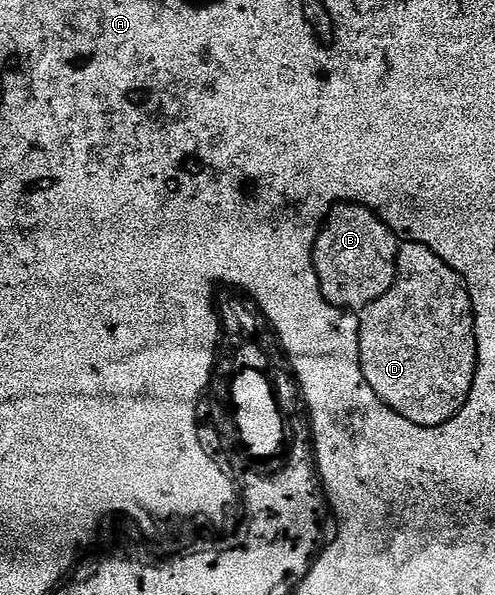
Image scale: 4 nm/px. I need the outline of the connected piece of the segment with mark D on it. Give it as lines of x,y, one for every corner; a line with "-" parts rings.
402,241
397,248
397,275
391,288
383,296
379,296
379,300
367,304
364,310
360,311
359,356
361,357
363,376
367,376
367,384
371,384
371,388
375,388
375,396
379,396
379,400
383,400
383,404
387,404
392,410
399,412
399,416
411,420
411,424
420,426
441,426
444,422
450,422
465,407
465,402
469,399
469,393
473,387
473,377
477,371
477,341
473,323
473,305
469,299
465,281
447,263
439,260
439,256
435,256
435,252
431,252
431,248
418,242

